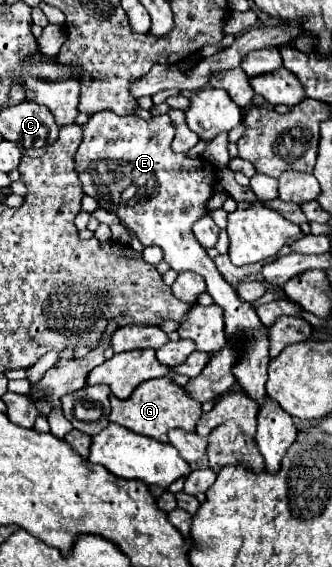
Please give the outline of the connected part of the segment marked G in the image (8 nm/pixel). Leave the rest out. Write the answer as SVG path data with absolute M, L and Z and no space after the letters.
M160 377L160 379L148 379L142 385L136 387L136 391L128 399L116 399L110 395L112 403L112 413L110 421L118 423L134 433L140 433L144 437L152 437L160 443L166 441L166 433L170 429L184 429L184 431L194 431L196 423L202 417L202 407L196 399L192 399L180 385L176 385L170 377Z

